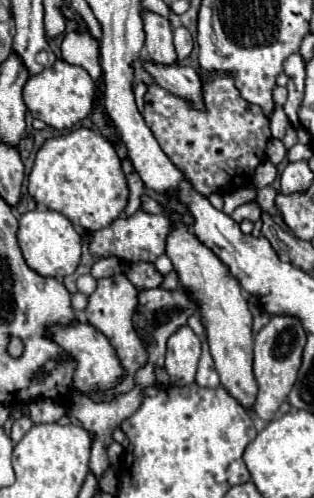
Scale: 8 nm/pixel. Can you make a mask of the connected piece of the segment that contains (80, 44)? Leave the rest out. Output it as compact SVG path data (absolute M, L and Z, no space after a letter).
M69 21L67 31L65 31L65 41L61 45L63 59L71 65L83 67L93 79L99 79L101 75L101 65L99 65L99 47L97 41L91 37L89 31L79 33L77 25Z

